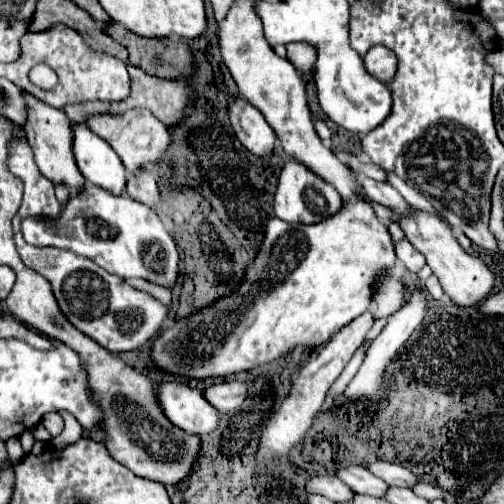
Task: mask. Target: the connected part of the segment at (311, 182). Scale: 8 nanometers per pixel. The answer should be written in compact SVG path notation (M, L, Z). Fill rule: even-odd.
M292 159L282 167L278 189L276 189L276 217L278 219L290 221L290 223L314 225L320 219L328 219L330 215L336 215L342 207L344 207L344 201L338 195L338 191L332 185L328 185L324 179L320 179L318 175L310 173L302 163Z

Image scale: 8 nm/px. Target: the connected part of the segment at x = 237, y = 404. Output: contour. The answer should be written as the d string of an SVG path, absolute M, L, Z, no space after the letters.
M224 381L204 391L204 397L210 401L210 405L214 405L222 413L238 413L248 395L248 385L240 381Z

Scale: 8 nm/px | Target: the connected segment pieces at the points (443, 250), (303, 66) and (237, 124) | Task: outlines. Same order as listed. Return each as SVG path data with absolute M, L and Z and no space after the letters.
M420 209L416 211L418 215L414 215L414 219L398 219L398 225L402 227L406 239L426 257L426 263L438 277L444 293L456 305L462 305L462 307L476 307L478 303L482 303L496 285L496 275L492 273L492 269L486 267L482 259L468 255L458 245L458 241L454 239L450 231L450 225L442 217L432 215L428 211L420 211Z
M291 42L286 45L286 57L298 71L312 71L318 59L318 51L305 42Z
M230 97L228 115L230 115L232 129L236 131L236 137L240 139L240 143L254 155L268 159L274 151L276 135L272 127L266 123L266 119L262 117L262 113L254 105L246 103L244 99Z

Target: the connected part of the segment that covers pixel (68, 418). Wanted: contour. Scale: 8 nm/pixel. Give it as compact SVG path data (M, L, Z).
M60 411L62 419L64 419L64 429L60 435L51 440L51 446L54 449L64 449L66 445L76 443L78 439L84 437L84 431L80 427L80 423L66 411Z

